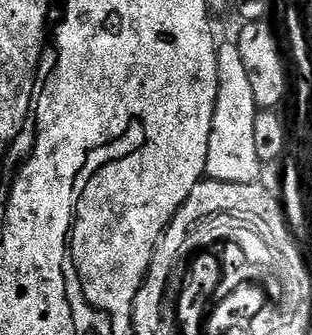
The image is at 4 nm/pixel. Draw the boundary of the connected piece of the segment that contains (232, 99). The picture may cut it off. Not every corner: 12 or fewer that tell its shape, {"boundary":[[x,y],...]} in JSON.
{"boundary":[[236,43],[218,48],[205,177],[262,180],[259,110]]}

